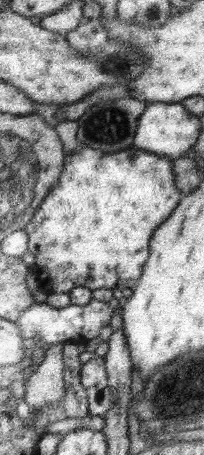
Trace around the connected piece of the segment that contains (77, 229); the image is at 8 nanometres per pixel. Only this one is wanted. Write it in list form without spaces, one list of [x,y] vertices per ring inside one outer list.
[[[79,143],[77,150],[67,155],[66,166],[65,170],[62,171],[61,179],[58,180],[58,183],[54,184],[54,187],[51,187],[51,192],[43,198],[43,203],[39,205],[37,213],[33,214],[31,221],[24,227],[28,235],[28,251],[32,253],[36,259],[33,267],[36,272],[39,289],[50,294],[51,292],[69,293],[75,287],[79,286],[87,287],[87,289],[90,290],[101,288],[112,290],[122,290],[127,287],[134,288],[138,285],[144,263],[149,257],[149,242],[151,241],[153,232],[175,212],[179,202],[182,201],[183,195],[184,192],[182,189],[179,189],[175,183],[173,163],[168,157],[133,147],[108,154],[107,152]]]

